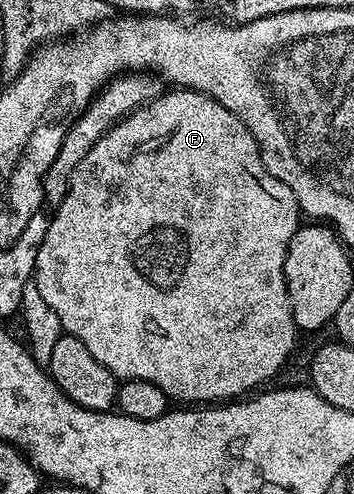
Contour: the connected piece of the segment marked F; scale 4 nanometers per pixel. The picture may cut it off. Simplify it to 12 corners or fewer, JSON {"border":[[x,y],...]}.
{"border":[[169,89],[71,173],[35,281],[118,380],[233,401],[294,354],[302,215]]}

